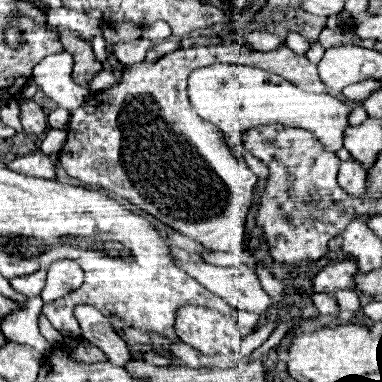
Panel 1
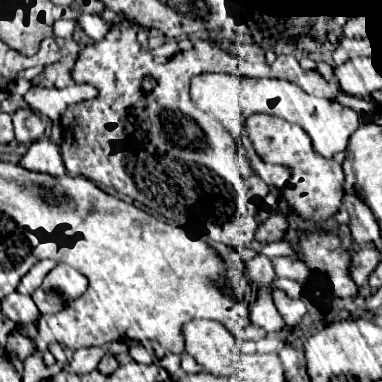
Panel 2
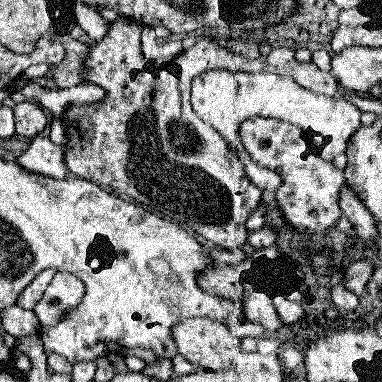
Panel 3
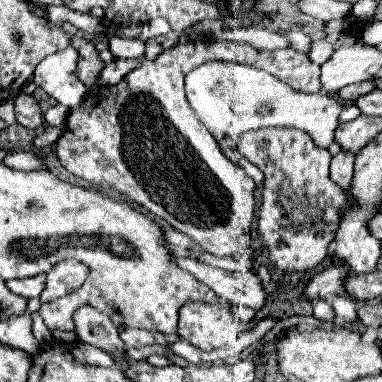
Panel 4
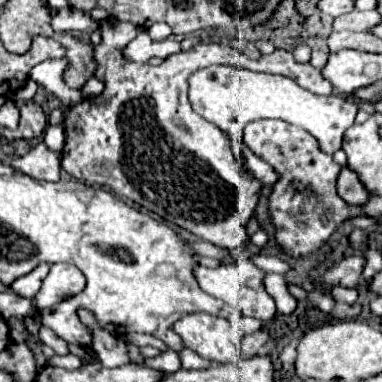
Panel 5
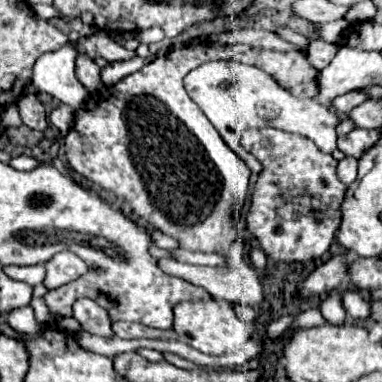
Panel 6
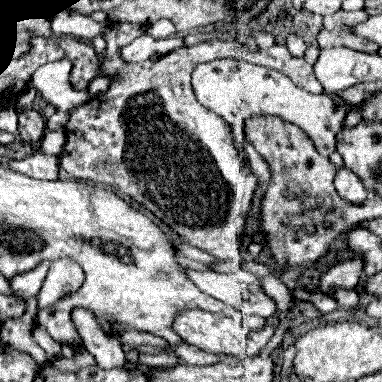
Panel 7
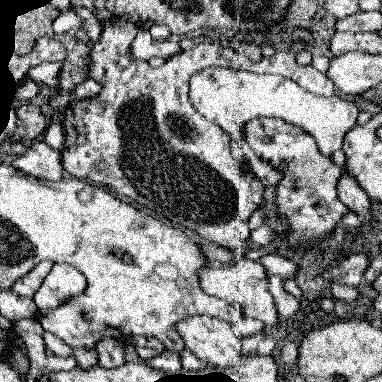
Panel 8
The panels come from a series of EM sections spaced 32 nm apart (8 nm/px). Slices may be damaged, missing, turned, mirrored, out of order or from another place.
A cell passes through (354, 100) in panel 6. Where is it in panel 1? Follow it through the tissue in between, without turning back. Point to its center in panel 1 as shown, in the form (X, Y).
(358, 92)

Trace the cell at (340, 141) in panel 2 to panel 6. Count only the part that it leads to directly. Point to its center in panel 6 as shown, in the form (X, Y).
(231, 95)

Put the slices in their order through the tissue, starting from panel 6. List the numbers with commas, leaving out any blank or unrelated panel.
6, 4, 1, 7, 5, 8, 3, 2

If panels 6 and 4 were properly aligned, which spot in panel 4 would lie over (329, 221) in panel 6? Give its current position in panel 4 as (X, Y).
(325, 232)

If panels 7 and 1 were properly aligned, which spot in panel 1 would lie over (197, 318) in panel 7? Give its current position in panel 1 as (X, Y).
(196, 319)

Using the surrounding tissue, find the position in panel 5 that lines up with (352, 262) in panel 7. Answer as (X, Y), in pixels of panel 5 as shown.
(348, 261)

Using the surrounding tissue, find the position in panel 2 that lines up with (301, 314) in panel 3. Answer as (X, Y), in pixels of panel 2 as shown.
(300, 308)

